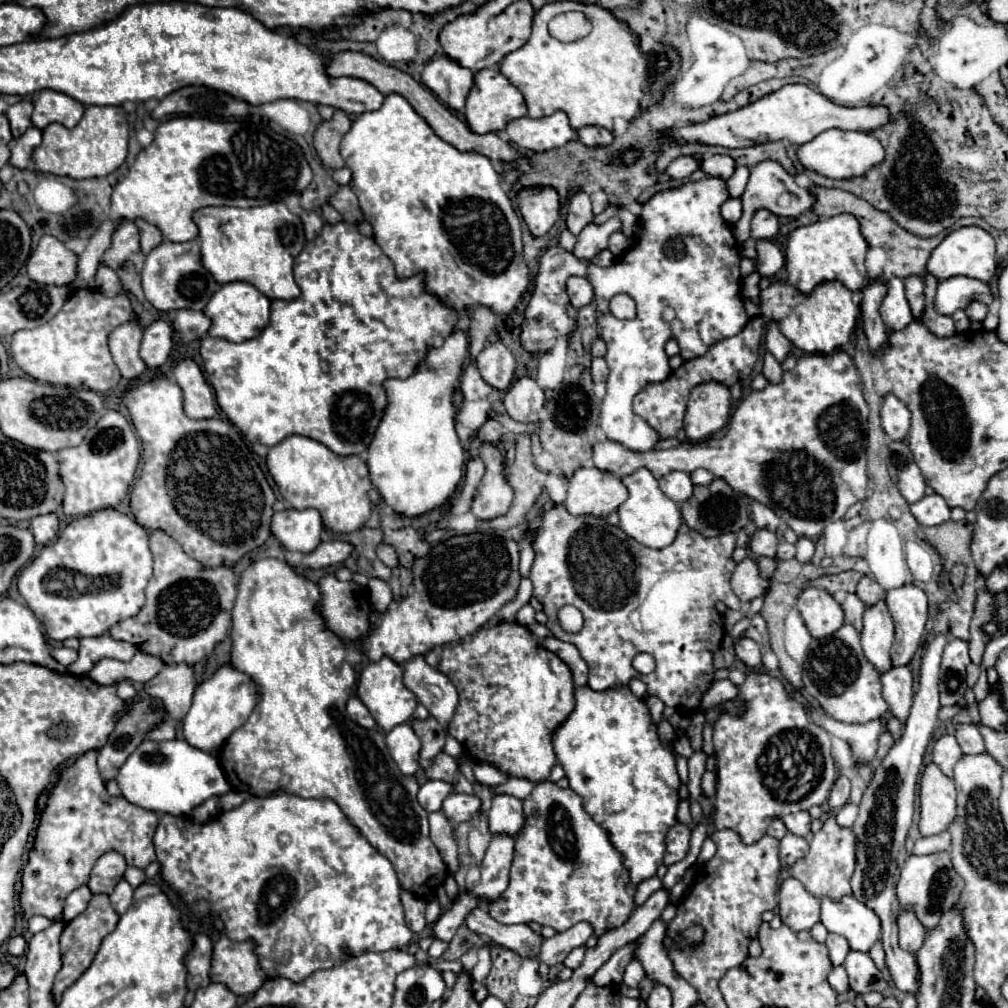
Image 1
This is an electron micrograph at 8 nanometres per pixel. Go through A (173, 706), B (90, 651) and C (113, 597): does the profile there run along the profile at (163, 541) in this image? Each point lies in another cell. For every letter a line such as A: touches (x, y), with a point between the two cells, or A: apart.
A: touches (180, 663)
B: touches (123, 640)
C: touches (144, 589)

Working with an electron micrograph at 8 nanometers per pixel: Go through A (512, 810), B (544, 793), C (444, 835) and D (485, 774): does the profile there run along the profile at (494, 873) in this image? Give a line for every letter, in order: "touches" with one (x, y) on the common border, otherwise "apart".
A: touches (503, 834)
B: touches (509, 874)
C: apart
D: apart

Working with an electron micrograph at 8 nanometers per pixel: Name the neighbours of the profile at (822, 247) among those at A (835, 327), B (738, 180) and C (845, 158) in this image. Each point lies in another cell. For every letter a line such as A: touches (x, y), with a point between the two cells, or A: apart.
A: touches (818, 285)
B: apart
C: apart

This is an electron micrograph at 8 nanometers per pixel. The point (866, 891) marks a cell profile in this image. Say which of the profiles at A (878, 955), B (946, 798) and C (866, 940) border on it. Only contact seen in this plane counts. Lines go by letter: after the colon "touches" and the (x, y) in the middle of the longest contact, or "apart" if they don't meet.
A: touches (884, 952)
B: touches (918, 782)
C: touches (872, 910)

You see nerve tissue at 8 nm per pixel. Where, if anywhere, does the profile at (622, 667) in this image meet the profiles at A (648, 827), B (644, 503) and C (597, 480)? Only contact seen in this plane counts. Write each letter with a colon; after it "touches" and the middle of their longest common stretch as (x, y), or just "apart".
A: touches (605, 689)
B: touches (649, 546)
C: touches (582, 514)

